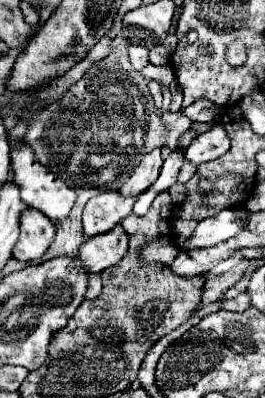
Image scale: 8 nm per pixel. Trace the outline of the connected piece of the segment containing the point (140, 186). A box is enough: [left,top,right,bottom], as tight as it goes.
[117,150,163,198]

